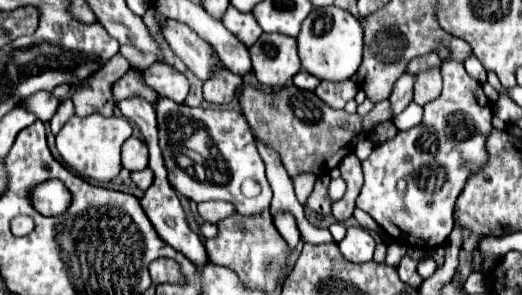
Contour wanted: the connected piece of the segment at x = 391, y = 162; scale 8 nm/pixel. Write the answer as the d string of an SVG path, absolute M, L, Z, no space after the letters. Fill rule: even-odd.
M460 61L442 63L442 77L444 77L442 95L424 105L422 123L418 123L408 131L400 131L392 141L378 145L372 151L372 155L366 161L362 161L364 187L356 199L356 207L366 211L390 235L392 241L418 249L432 249L448 239L452 231L452 209L468 177L474 175L472 167L478 173L488 161L486 139L492 131L492 105L484 95L482 85L466 73L464 63ZM400 179L408 183L404 193L400 193L396 187Z

